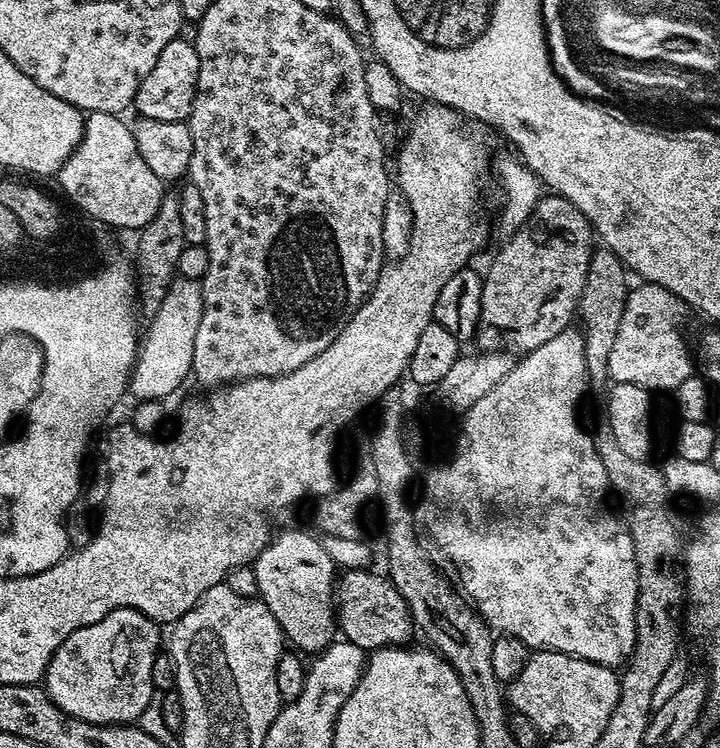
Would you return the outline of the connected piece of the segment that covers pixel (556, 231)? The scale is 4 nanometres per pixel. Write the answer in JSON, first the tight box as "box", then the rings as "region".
{"box":[481,195,594,350],"region":[[[541,195],[525,224],[511,233],[504,249],[483,273],[481,321],[509,332],[520,350],[550,342],[573,323],[594,251],[594,229],[565,196]]]}

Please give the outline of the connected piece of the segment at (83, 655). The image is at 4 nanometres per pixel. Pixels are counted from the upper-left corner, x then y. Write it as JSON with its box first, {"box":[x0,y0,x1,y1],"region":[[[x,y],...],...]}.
{"box":[46,608,161,726],"region":[[[119,608],[102,622],[74,630],[52,655],[46,673],[46,691],[52,703],[68,716],[91,724],[128,726],[151,702],[151,671],[160,647],[161,625],[133,608]]]}

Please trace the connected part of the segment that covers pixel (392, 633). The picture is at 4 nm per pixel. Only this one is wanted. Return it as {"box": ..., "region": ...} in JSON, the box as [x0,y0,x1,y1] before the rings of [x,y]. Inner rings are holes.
{"box":[334,568,414,650],"region":[[[349,568],[339,577],[334,592],[339,631],[343,639],[365,650],[407,645],[414,633],[414,621],[408,603],[387,575],[380,573],[379,576],[372,571],[368,568]]]}

